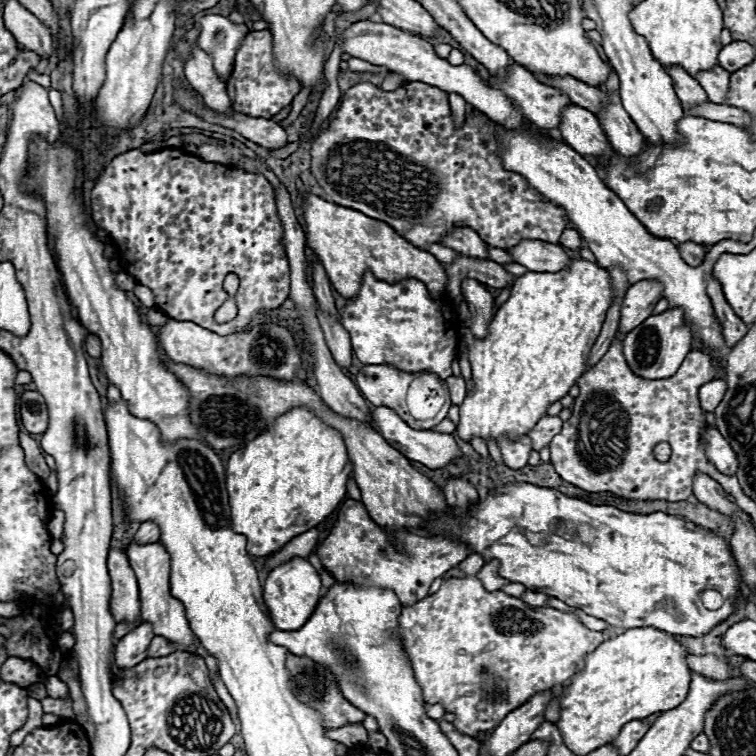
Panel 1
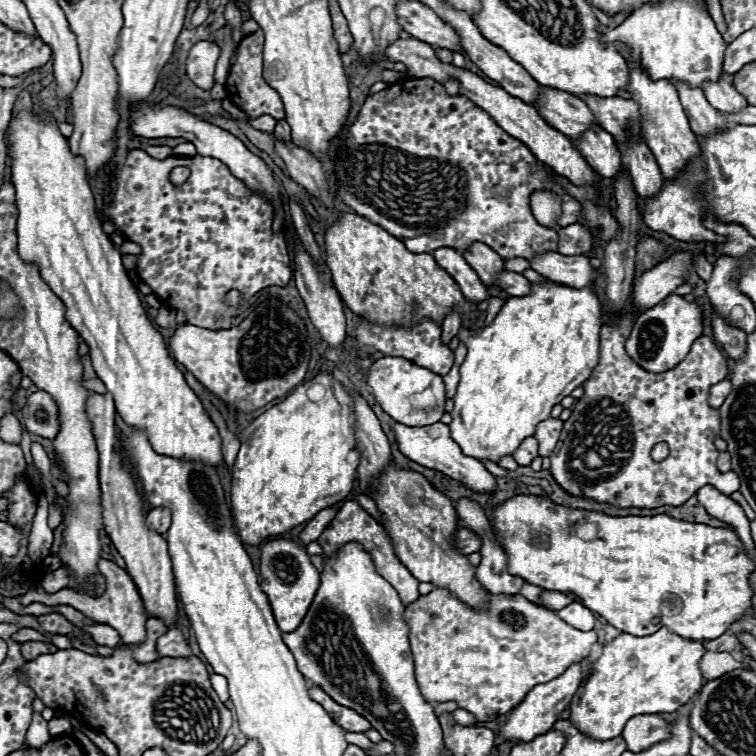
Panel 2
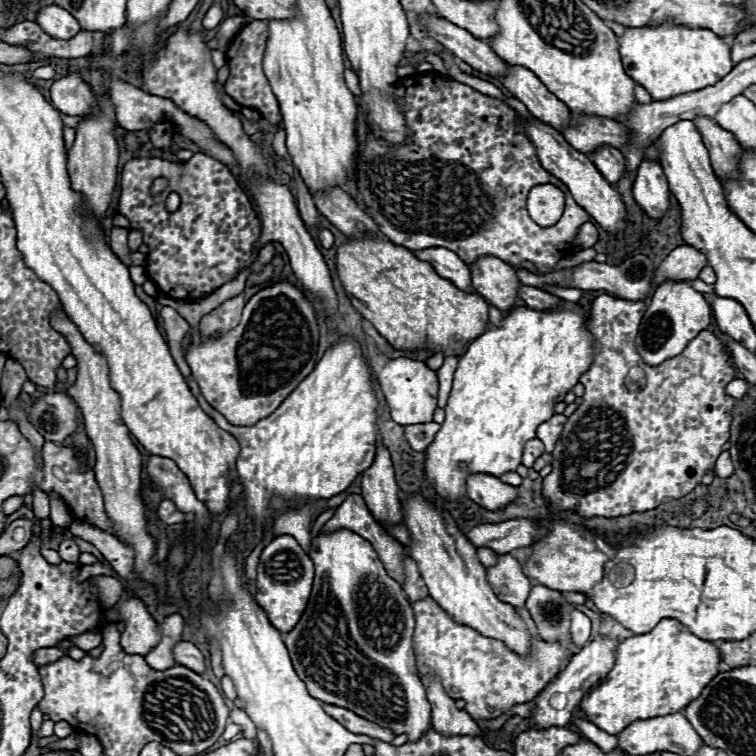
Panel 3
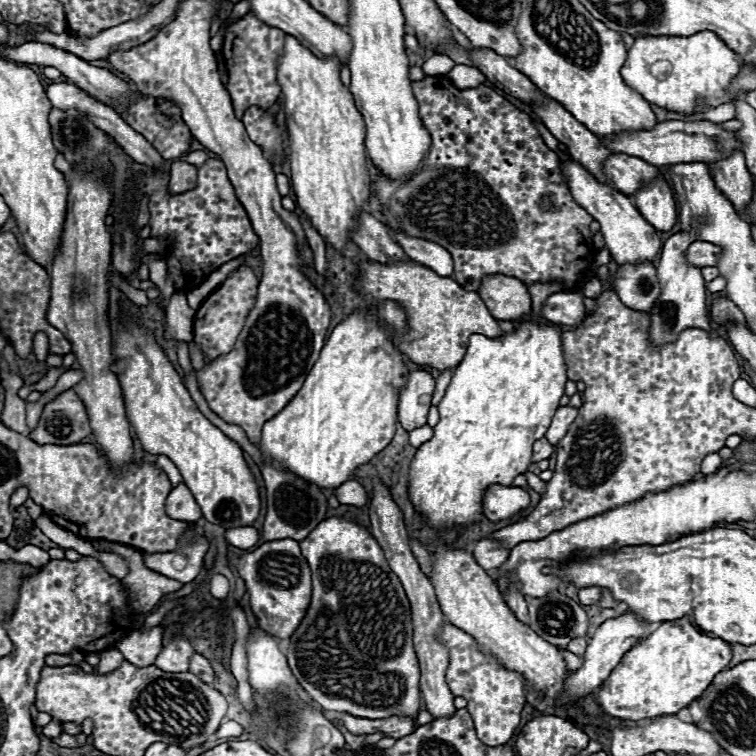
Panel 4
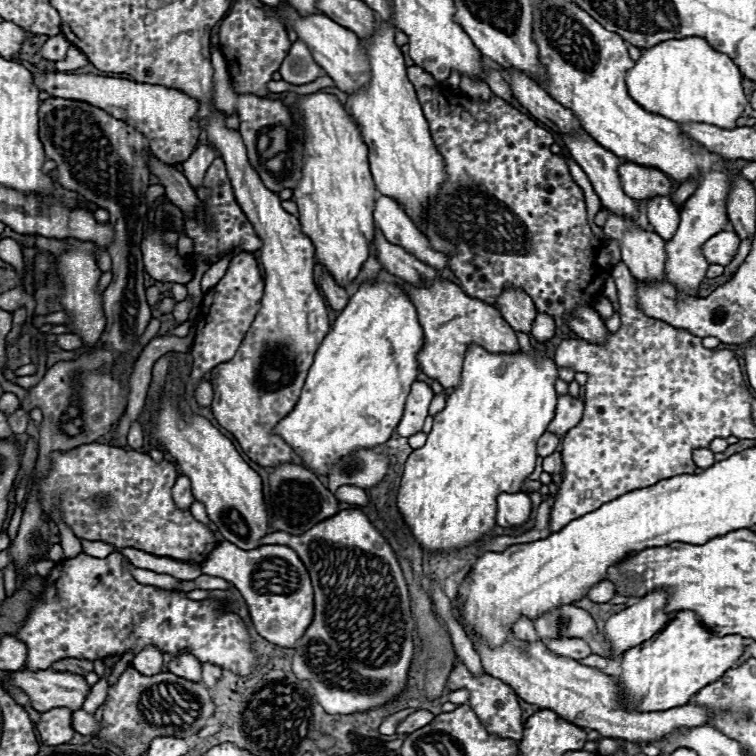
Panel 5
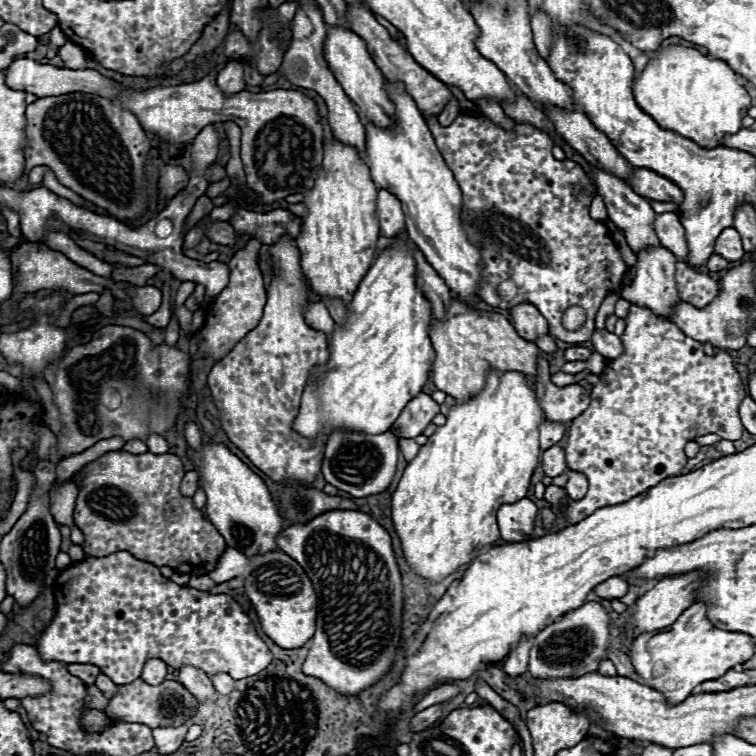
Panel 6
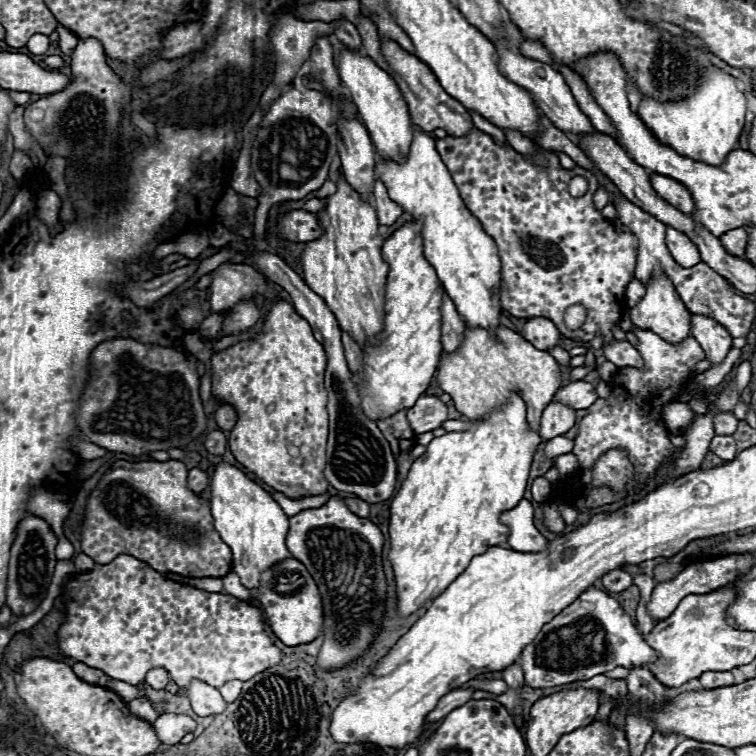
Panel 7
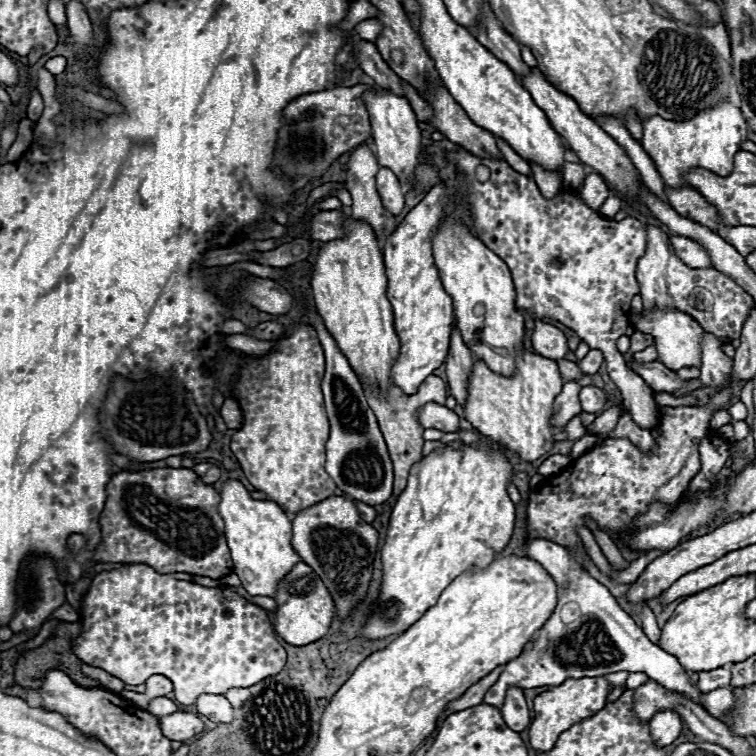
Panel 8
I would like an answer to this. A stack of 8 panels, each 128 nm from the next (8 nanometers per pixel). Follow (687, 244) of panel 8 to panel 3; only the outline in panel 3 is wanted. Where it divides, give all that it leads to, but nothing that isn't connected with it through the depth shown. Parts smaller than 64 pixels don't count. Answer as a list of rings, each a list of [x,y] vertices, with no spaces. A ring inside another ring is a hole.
[[[642,160],[632,186],[636,204],[650,216],[660,220],[670,208],[670,190],[662,174],[662,166],[652,160]]]

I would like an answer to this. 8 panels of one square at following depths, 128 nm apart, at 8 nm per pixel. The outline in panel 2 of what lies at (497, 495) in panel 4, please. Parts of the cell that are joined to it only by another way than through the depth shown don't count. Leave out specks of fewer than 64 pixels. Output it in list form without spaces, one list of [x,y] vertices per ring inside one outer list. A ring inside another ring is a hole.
[[[394,422],[394,436],[396,436],[396,442],[400,446],[400,452],[426,466],[426,468],[434,468],[434,470],[440,470],[444,474],[448,474],[450,478],[454,478],[456,482],[464,484],[466,488],[474,490],[474,492],[480,492],[480,494],[492,494],[498,490],[496,486],[496,478],[482,466],[482,462],[478,462],[476,458],[470,458],[470,456],[464,456],[460,452],[460,446],[450,438],[450,428],[442,422],[436,422],[436,424],[430,424],[430,426],[420,426],[420,428],[410,428],[410,426],[404,426],[404,424],[396,424]]]

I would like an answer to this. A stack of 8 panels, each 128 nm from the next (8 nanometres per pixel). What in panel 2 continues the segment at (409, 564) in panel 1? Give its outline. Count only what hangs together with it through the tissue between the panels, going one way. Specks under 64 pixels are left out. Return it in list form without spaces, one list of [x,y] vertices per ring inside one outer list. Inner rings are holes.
[[[356,500],[344,502],[344,506],[342,506],[342,508],[338,510],[338,514],[334,516],[334,520],[332,520],[332,522],[326,526],[326,530],[320,534],[318,544],[324,548],[324,554],[330,556],[330,554],[334,554],[342,544],[346,544],[346,542],[350,542],[350,540],[356,540],[356,542],[360,542],[360,544],[364,546],[364,550],[372,556],[378,574],[380,574],[384,580],[388,580],[388,582],[398,590],[398,594],[400,594],[404,606],[410,604],[410,602],[414,602],[414,600],[420,596],[420,594],[418,594],[418,580],[416,580],[416,578],[406,570],[406,566],[398,560],[398,556],[396,556],[396,552],[394,552],[394,546],[392,546],[392,542],[390,542],[388,532],[386,532]],[[460,528],[456,532],[456,548],[460,550],[460,554],[466,554],[468,556],[472,552],[480,552],[482,540],[474,532],[470,532],[468,528]]]

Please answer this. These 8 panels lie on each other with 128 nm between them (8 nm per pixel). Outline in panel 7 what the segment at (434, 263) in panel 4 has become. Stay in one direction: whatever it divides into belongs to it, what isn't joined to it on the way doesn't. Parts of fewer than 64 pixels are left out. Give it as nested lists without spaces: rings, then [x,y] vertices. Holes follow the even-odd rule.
[[[382,180],[374,182],[374,204],[376,204],[376,212],[378,212],[378,220],[380,224],[394,224],[398,220],[398,216],[402,214],[402,208],[398,204],[394,204],[394,200],[388,198],[386,194],[386,186],[382,184]]]

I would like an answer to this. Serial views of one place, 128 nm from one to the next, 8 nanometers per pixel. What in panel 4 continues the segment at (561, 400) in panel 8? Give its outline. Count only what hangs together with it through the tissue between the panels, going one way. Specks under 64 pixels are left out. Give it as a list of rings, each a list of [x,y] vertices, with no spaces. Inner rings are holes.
[[[546,438],[536,440],[536,444],[534,444],[534,462],[540,462],[540,460],[550,458],[552,452],[554,452],[554,446]]]

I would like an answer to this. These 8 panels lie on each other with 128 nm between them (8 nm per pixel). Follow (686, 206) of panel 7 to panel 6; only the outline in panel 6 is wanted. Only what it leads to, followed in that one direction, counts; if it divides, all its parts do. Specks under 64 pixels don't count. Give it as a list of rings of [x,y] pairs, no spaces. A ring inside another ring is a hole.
[[[634,168],[632,186],[636,194],[650,200],[676,202],[676,204],[682,204],[684,200],[682,190],[672,180],[666,180],[664,176],[658,176],[656,172],[650,172],[646,168]]]

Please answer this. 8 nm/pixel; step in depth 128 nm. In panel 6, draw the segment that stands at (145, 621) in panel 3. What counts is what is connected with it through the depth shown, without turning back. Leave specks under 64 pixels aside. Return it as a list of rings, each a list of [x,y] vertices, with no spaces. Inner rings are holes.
[[[152,658],[144,664],[144,670],[142,670],[142,680],[156,686],[156,684],[162,684],[166,680],[166,664],[158,658]]]

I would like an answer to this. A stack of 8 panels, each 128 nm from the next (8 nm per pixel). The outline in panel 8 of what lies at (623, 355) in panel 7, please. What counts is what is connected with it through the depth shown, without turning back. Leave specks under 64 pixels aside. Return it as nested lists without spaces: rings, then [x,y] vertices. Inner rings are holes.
[[[632,360],[632,366],[638,370],[638,374],[644,378],[644,382],[656,390],[656,392],[670,392],[684,388],[690,380],[682,380],[676,370],[666,368],[662,362],[650,362],[650,364],[638,364]]]

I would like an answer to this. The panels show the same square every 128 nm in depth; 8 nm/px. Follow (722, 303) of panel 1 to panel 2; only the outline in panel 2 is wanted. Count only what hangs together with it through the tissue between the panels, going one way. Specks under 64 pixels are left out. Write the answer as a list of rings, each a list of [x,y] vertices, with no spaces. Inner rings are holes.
[[[716,312],[712,314],[712,328],[714,328],[714,338],[716,342],[722,344],[726,354],[734,360],[742,360],[746,354],[746,332],[728,326]]]

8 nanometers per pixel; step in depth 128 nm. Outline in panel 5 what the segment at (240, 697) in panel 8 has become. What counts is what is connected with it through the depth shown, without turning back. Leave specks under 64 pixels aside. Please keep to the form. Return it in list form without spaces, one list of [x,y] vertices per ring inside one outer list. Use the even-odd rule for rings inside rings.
[[[202,664],[202,682],[204,682],[204,686],[208,686],[208,688],[216,686],[218,680],[220,680],[220,676],[222,676],[222,668],[220,666]]]

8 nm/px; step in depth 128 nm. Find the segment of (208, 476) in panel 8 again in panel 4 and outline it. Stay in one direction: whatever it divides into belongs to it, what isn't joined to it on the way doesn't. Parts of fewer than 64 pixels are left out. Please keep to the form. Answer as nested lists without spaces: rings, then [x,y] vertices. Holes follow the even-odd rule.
[[[178,484],[176,488],[172,488],[172,492],[166,500],[166,512],[170,518],[184,520],[184,522],[196,522],[202,516],[194,496],[190,494],[190,490],[184,484]]]

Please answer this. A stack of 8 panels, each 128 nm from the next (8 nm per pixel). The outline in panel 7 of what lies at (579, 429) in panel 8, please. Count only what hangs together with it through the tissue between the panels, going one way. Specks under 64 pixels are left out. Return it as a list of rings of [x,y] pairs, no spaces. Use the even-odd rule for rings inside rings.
[[[558,436],[558,438],[554,438],[554,440],[550,440],[550,442],[546,444],[546,456],[548,456],[548,458],[558,458],[558,456],[570,452],[572,446],[574,446],[574,440],[572,440],[572,438]]]

